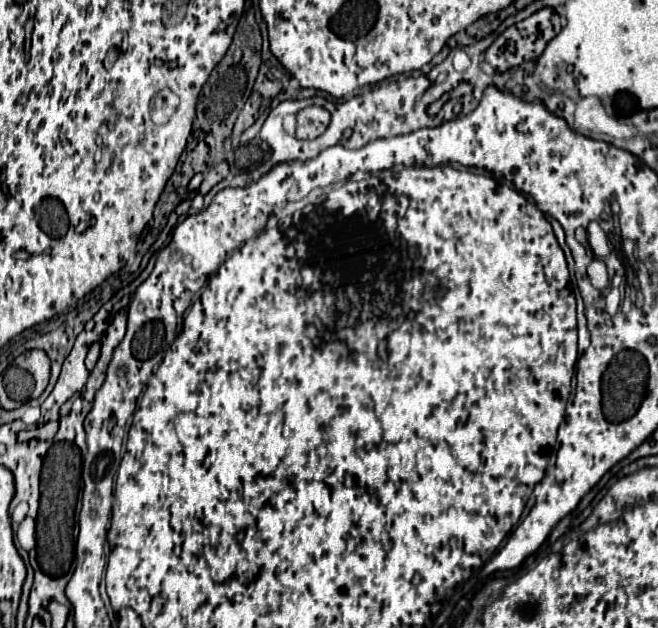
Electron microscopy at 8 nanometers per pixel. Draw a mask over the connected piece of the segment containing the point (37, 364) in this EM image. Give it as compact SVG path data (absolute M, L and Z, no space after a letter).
M32 349L24 355L20 355L16 359L16 365L26 369L28 373L32 373L32 377L36 381L36 387L32 391L32 399L38 399L40 393L46 389L48 379L50 379L50 359L48 359L48 355L40 349Z

